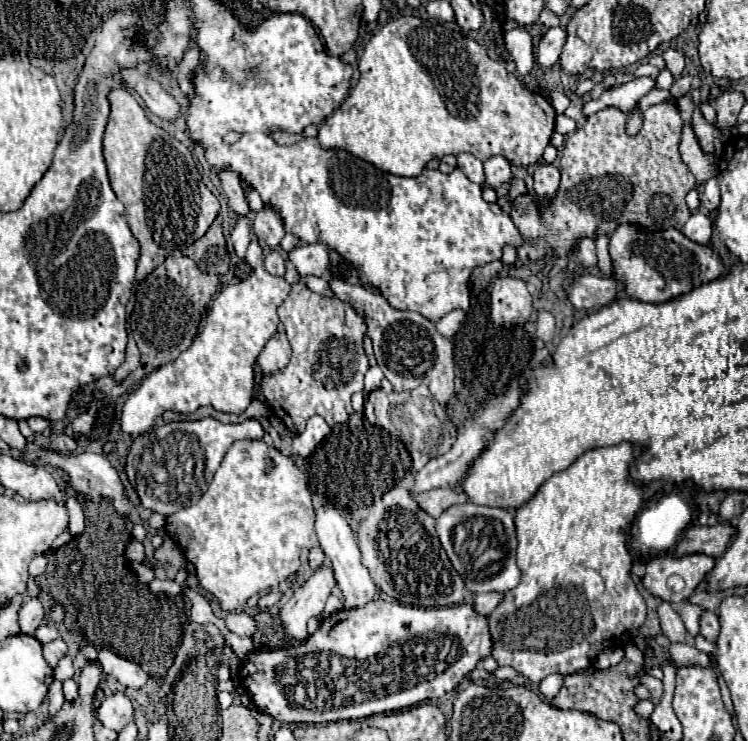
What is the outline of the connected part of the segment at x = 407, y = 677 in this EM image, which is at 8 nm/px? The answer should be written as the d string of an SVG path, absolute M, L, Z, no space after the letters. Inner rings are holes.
M373 600L369 602L365 608L355 608L355 610L339 610L335 614L331 614L329 618L321 620L319 628L315 634L311 634L305 642L299 642L299 644L287 644L283 648L257 648L253 650L245 660L243 660L243 666L241 666L241 678L243 678L243 686L245 690L251 694L251 700L255 704L255 708L259 712L265 712L269 714L271 718L279 720L279 722L285 722L285 724L323 724L323 722L337 722L337 720L359 720L359 718L367 718L367 716L373 716L373 714L383 714L383 712L395 712L395 710L401 710L401 708L409 708L409 706L415 706L415 704L421 704L423 700L437 700L437 698L443 698L447 692L455 690L457 684L485 658L491 654L491 634L489 634L489 626L487 626L487 618L477 614L473 604L457 604L457 606L445 606L445 608L413 608L413 606L403 606L399 602L385 602L385 600ZM305 656L311 656L311 660L319 660L321 656L329 656L329 674L333 678L333 684L335 688L305 688ZM347 660L345 664L345 670L341 668L341 662Z

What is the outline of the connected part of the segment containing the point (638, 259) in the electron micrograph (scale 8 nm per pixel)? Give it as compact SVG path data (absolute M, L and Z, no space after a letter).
M621 224L609 242L609 252L613 260L615 280L623 284L623 290L631 298L637 298L641 302L669 302L725 274L725 264L713 248L685 238L675 228L669 228L665 232L645 232L637 226Z

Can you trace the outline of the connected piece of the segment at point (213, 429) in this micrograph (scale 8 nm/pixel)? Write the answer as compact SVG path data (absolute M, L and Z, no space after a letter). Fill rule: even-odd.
M215 418L197 422L171 422L139 436L127 458L127 476L137 490L141 504L161 516L171 516L177 510L195 504L209 488L215 470L219 468L225 452L237 440L261 440L265 434L257 420L241 424L221 424Z

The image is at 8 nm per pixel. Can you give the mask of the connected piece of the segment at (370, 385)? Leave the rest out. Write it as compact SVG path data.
M379 366L369 368L367 374L365 374L365 390L367 390L367 392L377 390L379 384L381 384L381 380L383 380L383 372L379 370Z

